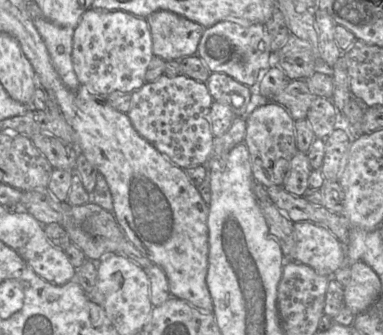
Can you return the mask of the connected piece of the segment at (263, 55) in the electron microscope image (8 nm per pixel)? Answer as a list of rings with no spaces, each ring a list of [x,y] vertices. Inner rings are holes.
[[[221,21],[207,27],[200,39],[197,55],[210,72],[225,73],[248,87],[251,87],[259,76],[262,78],[274,62],[270,39],[263,24],[242,26],[235,22]]]

